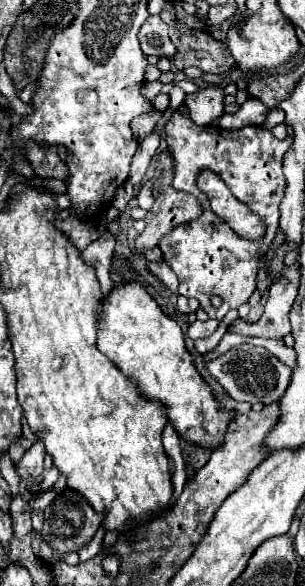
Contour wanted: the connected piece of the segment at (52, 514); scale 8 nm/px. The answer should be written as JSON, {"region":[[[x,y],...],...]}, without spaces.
{"region":[[[68,490],[68,494],[58,496],[56,500],[52,500],[52,504],[44,510],[44,528],[42,534],[46,538],[46,542],[60,554],[66,552],[78,552],[100,528],[104,520],[104,514],[96,512],[84,496],[78,496],[78,492]]]}

